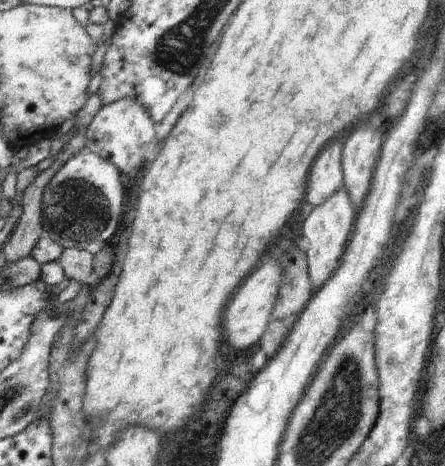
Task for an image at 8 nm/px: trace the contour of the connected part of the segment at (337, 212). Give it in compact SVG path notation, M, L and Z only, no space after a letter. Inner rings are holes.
M341 187L337 192L333 192L323 204L312 208L303 220L301 236L306 243L304 245L305 262L307 263L307 276L309 276L312 291L318 289L338 265L338 260L341 258L343 249L350 237L355 215L356 212L349 202L349 196Z

